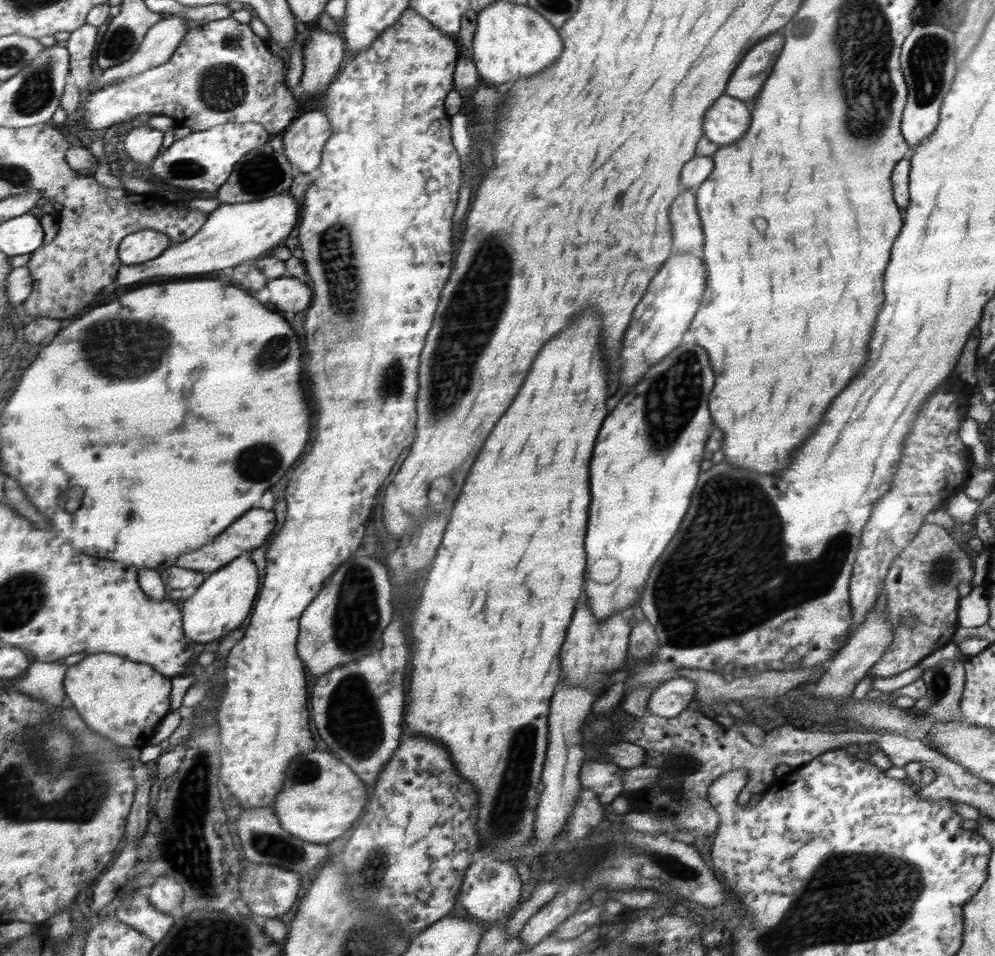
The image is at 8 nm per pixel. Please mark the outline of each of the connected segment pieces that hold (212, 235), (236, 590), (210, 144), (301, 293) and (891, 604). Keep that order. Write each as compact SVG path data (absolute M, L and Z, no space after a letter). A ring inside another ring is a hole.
M288 192L275 194L256 202L221 204L207 218L208 226L204 226L204 230L200 230L200 234L196 234L188 242L172 246L172 250L164 250L164 254L160 254L160 258L154 258L152 262L144 262L136 266L119 264L118 266L122 266L120 278L116 278L115 282L118 282L118 286L128 286L148 278L206 274L222 268L234 268L253 259L258 260L258 256L272 250L272 246L276 248L282 240L286 240L290 230L298 222L300 206Z
M242 554L240 558L235 558L207 576L203 584L183 603L184 634L190 641L200 644L214 642L236 630L250 614L260 588L258 570L250 560L250 554Z
M254 121L226 123L200 132L192 131L174 141L151 162L150 176L180 190L214 194L226 182L240 158L250 150L266 144L271 137L263 125Z
M282 276L267 281L266 287L270 290L269 302L274 304L273 308L297 313L310 306L312 290L306 284L302 284L300 279Z
M922 523L914 538L908 542L903 551L890 563L884 581L886 590L885 613L887 620L893 630L893 639L884 654L878 659L877 663L869 670L869 674L874 678L888 678L896 676L904 670L910 670L917 665L924 657L931 652L941 649L952 642L952 637L958 628L957 612L959 611L959 584L970 583L974 572L974 561L969 556L968 551L962 551L949 535L950 531L942 526ZM910 612L916 617L915 623L911 626L900 626L900 619L904 613Z

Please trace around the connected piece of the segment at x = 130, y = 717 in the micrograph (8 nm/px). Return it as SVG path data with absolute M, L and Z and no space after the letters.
M98 653L85 657L80 662L70 665L66 669L63 680L65 696L72 701L76 711L104 738L110 738L114 745L131 749L132 747L143 748L149 745L148 740L153 738L152 730L158 726L158 722L166 716L164 712L170 710L170 680L160 674L155 667L146 663L139 663L132 659L110 653Z

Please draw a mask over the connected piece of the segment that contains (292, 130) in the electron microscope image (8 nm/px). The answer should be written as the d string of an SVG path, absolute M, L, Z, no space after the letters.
M306 110L283 134L284 154L301 173L308 174L322 164L323 149L333 132L331 121L323 110Z

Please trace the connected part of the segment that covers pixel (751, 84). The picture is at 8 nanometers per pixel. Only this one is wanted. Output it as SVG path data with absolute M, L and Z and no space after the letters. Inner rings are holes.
M772 34L772 38L764 38L764 42L752 46L752 50L748 50L748 54L740 60L732 78L728 80L726 94L742 98L744 102L754 98L772 72L772 66L782 50L782 44L784 36Z

